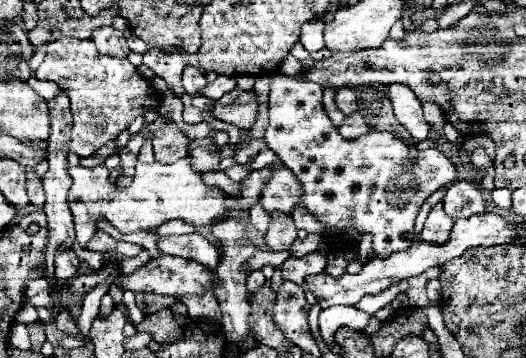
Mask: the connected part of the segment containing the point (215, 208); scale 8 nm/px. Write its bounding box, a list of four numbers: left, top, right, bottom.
[69,156,225,246]

